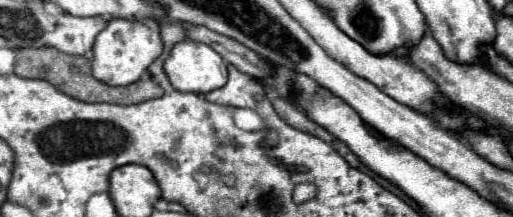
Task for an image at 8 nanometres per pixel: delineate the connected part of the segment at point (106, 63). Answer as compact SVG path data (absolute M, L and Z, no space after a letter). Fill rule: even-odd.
M110 19L106 29L94 41L92 57L92 75L106 85L130 85L136 83L150 63L162 55L162 37L156 27L148 27L140 21L128 19Z

